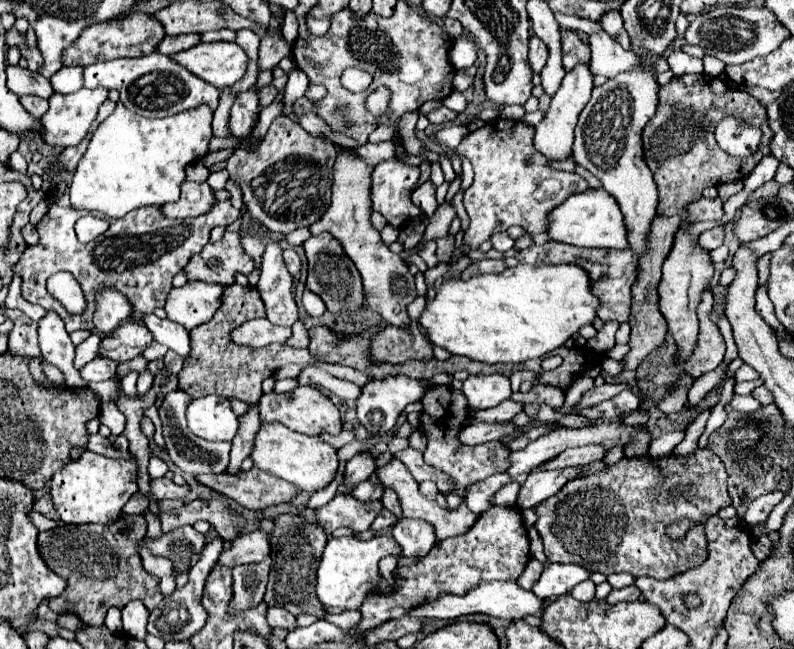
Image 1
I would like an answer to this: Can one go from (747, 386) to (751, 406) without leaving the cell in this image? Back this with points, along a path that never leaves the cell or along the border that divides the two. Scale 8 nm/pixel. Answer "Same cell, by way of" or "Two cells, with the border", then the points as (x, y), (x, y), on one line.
Two cells, with the border (733, 393), (742, 396), (751, 395)

